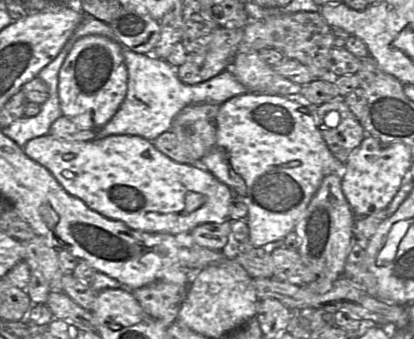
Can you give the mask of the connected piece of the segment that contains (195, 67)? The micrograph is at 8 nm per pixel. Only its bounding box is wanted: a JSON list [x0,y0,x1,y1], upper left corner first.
[176,26,243,85]

